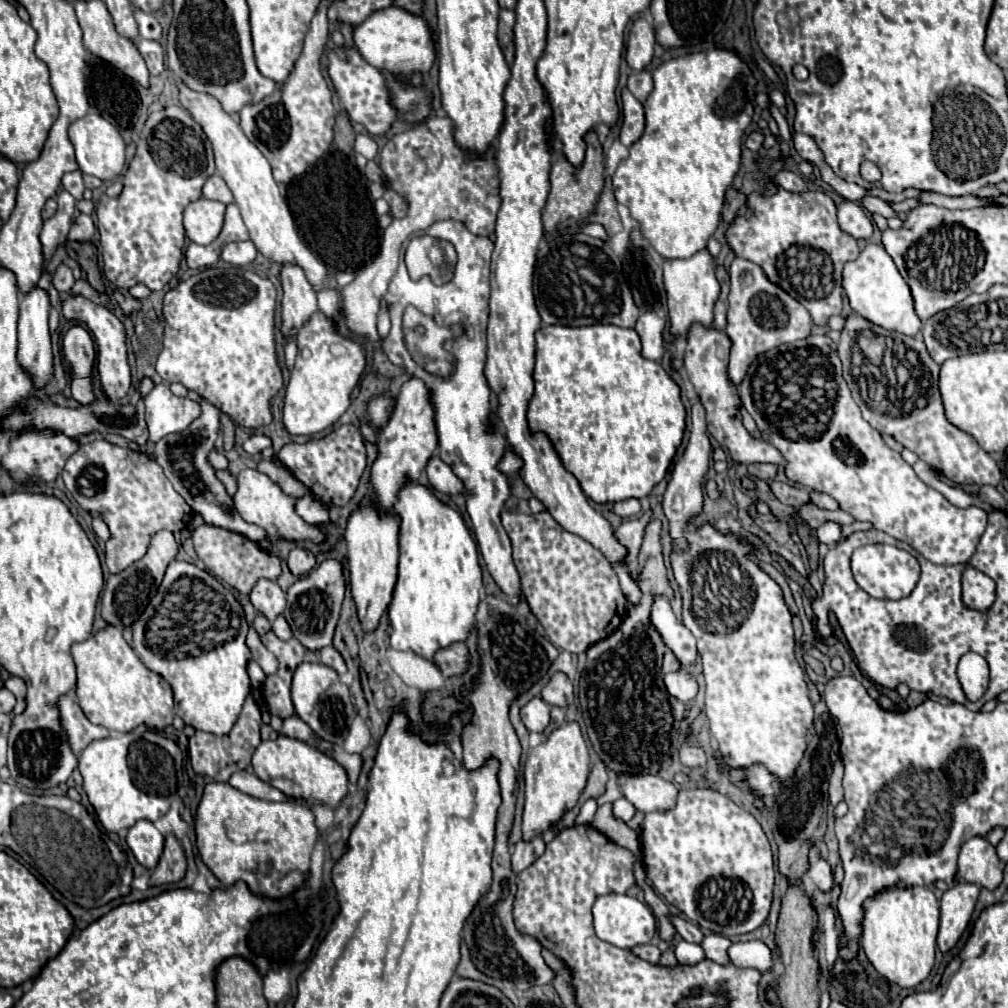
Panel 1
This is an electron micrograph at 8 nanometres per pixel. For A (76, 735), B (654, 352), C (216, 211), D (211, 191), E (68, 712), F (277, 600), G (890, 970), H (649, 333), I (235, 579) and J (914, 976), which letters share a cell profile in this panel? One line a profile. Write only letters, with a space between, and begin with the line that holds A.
A E
B H
C
D
F
G J
I

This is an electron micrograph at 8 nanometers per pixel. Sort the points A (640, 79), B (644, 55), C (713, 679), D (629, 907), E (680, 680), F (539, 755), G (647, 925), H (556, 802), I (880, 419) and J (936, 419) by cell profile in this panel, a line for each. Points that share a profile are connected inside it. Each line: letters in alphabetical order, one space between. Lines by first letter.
A
B
C
D G
E
F H
I J

